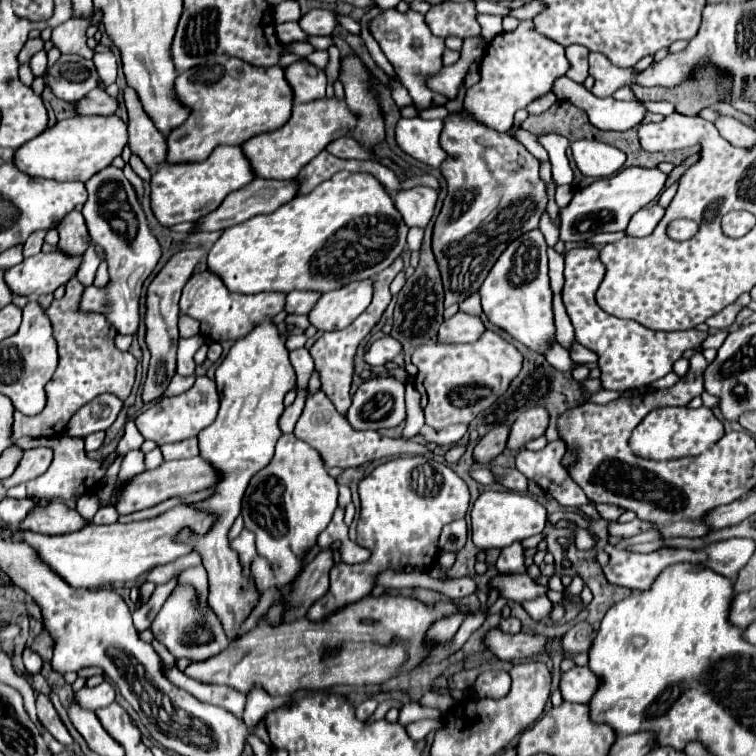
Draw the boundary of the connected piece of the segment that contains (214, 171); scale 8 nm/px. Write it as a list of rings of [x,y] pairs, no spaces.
[[[219,146],[211,156],[197,164],[177,164],[177,166],[159,166],[151,174],[151,210],[161,226],[173,226],[179,222],[195,222],[203,214],[215,210],[231,190],[243,188],[251,182],[253,172],[247,158],[241,152],[241,146]]]

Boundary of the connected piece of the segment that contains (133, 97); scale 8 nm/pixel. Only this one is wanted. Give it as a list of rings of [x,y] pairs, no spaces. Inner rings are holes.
[[[127,86],[123,90],[123,98],[125,98],[127,114],[129,114],[127,128],[129,128],[131,152],[141,156],[141,160],[147,164],[147,168],[155,168],[155,166],[163,164],[163,154],[167,154],[165,136],[157,130],[155,122],[143,110],[139,94],[131,86]]]

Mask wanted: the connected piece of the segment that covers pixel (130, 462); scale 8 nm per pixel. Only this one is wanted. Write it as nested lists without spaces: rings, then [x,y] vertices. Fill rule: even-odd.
[[[131,450],[125,454],[123,458],[123,464],[121,464],[121,472],[119,472],[119,480],[117,480],[117,486],[127,482],[131,476],[143,472],[145,466],[143,466],[143,452],[139,450]]]

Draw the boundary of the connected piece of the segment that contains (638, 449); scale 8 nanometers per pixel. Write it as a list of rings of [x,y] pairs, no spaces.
[[[663,406],[653,408],[633,430],[629,438],[629,448],[635,456],[647,458],[647,460],[675,460],[685,456],[697,456],[707,452],[711,446],[715,446],[723,438],[725,430],[721,420],[713,416],[713,412],[705,406],[691,410],[687,406]]]

